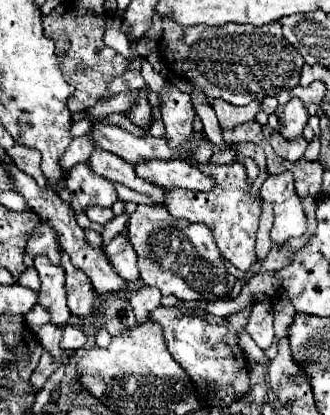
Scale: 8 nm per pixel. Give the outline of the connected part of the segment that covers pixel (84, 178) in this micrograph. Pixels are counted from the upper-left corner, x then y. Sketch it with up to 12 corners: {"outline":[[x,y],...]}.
{"outline":[[78,163],[66,177],[70,205],[88,207],[112,207],[114,183]]}

